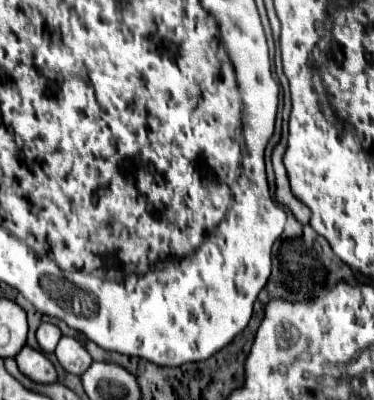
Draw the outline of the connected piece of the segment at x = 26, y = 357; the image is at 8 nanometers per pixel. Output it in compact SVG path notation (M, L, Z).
M28 345L16 355L16 363L20 371L36 383L56 383L58 381L58 373L54 365L40 351Z

